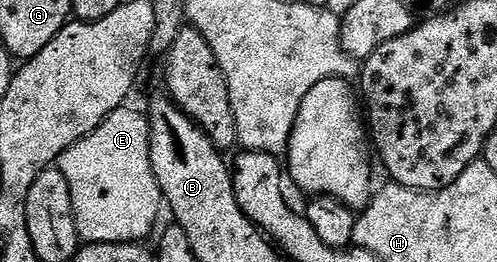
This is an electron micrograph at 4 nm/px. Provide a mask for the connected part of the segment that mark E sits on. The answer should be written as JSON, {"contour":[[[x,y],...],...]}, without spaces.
{"contour":[[[131,106],[114,110],[86,138],[61,154],[58,167],[70,182],[76,229],[81,241],[144,242],[160,216],[162,197],[150,162],[148,117]]]}

